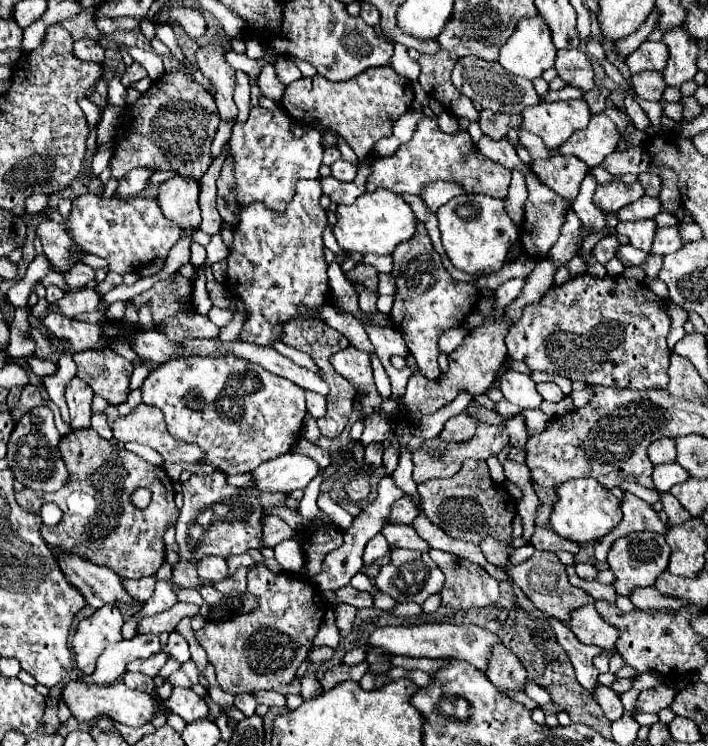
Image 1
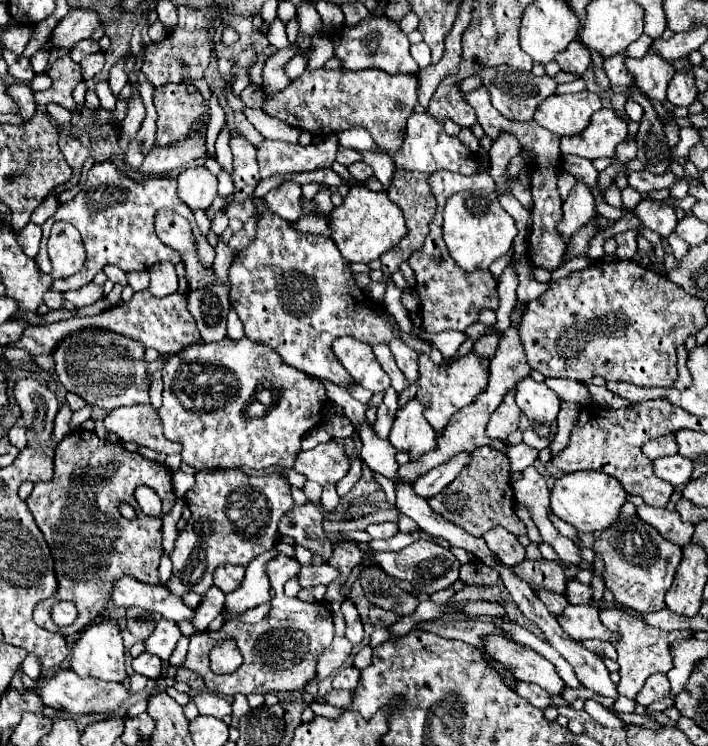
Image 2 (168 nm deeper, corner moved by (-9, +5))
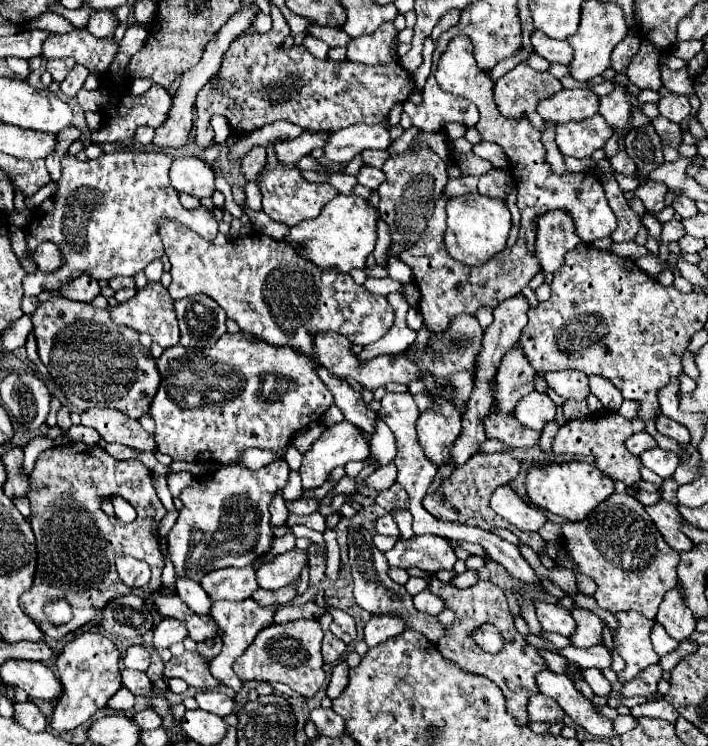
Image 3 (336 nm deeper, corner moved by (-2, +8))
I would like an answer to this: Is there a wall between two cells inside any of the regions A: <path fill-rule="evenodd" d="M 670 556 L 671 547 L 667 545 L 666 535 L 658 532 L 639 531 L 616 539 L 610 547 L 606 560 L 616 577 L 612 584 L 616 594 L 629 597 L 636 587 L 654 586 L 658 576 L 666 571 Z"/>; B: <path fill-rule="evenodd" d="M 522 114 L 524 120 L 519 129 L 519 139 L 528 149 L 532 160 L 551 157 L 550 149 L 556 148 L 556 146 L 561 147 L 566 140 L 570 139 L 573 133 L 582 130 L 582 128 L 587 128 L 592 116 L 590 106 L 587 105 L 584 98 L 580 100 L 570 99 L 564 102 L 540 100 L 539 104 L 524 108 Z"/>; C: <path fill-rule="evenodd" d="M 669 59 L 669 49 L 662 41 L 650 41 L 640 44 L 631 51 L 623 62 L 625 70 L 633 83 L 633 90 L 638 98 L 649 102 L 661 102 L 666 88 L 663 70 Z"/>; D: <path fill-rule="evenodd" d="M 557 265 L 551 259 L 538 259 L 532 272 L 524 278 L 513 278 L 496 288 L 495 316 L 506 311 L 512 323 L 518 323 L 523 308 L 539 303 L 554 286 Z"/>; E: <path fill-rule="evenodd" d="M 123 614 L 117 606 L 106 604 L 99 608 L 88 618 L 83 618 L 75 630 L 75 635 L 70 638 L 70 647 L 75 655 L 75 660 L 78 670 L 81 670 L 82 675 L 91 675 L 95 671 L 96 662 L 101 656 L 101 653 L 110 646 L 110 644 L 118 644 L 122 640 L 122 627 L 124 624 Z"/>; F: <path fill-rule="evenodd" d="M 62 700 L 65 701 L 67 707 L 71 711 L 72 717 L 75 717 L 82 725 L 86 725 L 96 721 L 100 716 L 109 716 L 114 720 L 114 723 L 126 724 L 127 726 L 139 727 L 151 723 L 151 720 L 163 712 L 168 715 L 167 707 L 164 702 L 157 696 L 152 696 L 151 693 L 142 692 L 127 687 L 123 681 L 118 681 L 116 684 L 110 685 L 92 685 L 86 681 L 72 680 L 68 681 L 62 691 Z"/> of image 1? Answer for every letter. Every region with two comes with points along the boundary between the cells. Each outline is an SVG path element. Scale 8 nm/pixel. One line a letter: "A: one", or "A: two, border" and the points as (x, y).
A: one
B: two, border (519, 130), (522, 129), (534, 133), (549, 149)
C: two, border (662, 71), (646, 69), (629, 75)
D: two, border (526, 277), (519, 294), (505, 310)
E: one
F: one

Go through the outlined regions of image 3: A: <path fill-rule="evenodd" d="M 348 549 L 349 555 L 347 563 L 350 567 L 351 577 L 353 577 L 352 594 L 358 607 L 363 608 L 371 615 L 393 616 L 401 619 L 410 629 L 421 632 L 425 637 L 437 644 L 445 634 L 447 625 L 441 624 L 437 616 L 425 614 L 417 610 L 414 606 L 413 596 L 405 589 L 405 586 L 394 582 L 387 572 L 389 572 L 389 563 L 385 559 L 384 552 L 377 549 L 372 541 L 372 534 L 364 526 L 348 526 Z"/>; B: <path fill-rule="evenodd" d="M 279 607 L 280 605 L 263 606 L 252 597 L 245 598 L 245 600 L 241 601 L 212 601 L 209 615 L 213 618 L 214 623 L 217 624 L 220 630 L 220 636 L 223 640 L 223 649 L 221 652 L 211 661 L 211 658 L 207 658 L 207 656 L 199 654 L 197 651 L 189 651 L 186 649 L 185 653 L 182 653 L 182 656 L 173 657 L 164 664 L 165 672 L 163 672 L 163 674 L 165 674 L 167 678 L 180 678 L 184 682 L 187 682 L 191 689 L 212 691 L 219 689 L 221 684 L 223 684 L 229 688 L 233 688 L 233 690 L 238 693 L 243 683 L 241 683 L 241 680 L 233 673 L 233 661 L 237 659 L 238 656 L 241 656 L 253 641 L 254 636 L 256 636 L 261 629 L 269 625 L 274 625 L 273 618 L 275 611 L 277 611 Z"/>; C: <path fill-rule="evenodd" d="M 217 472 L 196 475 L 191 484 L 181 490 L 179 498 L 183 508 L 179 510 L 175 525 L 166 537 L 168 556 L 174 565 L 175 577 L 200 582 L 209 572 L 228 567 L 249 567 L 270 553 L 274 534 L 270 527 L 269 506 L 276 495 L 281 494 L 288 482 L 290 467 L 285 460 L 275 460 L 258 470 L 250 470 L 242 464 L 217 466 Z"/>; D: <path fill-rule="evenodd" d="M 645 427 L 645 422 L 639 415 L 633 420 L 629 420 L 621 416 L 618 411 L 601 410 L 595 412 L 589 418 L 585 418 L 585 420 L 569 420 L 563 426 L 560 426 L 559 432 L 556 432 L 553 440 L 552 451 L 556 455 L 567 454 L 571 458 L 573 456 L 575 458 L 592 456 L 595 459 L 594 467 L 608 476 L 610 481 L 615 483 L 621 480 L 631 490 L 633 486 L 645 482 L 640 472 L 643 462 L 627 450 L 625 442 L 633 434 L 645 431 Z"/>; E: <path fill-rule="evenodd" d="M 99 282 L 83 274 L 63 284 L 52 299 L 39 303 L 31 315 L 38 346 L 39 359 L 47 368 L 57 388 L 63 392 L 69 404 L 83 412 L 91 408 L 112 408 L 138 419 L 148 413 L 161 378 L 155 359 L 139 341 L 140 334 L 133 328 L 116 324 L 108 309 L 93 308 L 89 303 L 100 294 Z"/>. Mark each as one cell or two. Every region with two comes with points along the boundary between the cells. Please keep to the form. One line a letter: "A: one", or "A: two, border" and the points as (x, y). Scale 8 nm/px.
A: one
B: two, border (211, 661), (209, 664), (210, 672), (222, 683)
C: one
D: one
E: two, border (58, 293), (66, 299), (88, 303)

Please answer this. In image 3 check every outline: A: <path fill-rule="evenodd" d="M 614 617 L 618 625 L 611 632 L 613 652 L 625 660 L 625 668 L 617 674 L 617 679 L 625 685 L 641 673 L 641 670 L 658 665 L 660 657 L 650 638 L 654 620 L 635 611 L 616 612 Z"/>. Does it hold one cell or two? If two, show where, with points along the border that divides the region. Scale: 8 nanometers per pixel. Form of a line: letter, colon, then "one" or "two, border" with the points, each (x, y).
A: one

